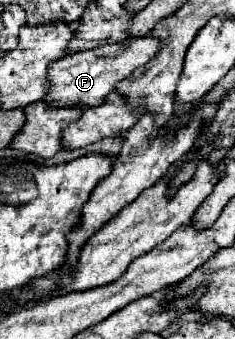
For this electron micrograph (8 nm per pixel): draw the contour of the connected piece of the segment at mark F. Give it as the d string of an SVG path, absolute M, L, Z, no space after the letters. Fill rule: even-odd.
M144 36L144 38L132 38L126 44L110 44L98 50L94 48L66 54L64 58L50 64L48 74L52 88L44 96L44 100L54 102L56 106L72 106L72 104L100 106L102 100L106 100L106 94L110 94L118 82L130 78L136 68L144 66L154 54L158 54L158 46L160 46L158 38Z

